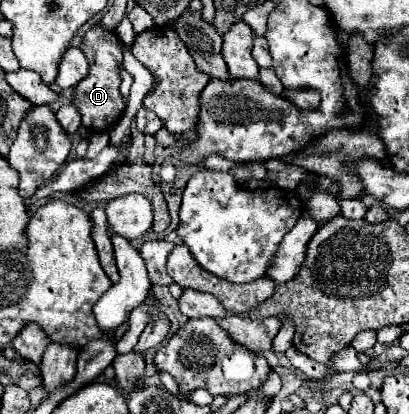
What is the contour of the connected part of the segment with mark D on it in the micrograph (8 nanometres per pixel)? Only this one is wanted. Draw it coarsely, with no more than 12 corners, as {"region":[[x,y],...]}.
{"region":[[101,24],[81,50],[89,76],[73,104],[87,130],[109,130],[123,114],[121,40]]}

